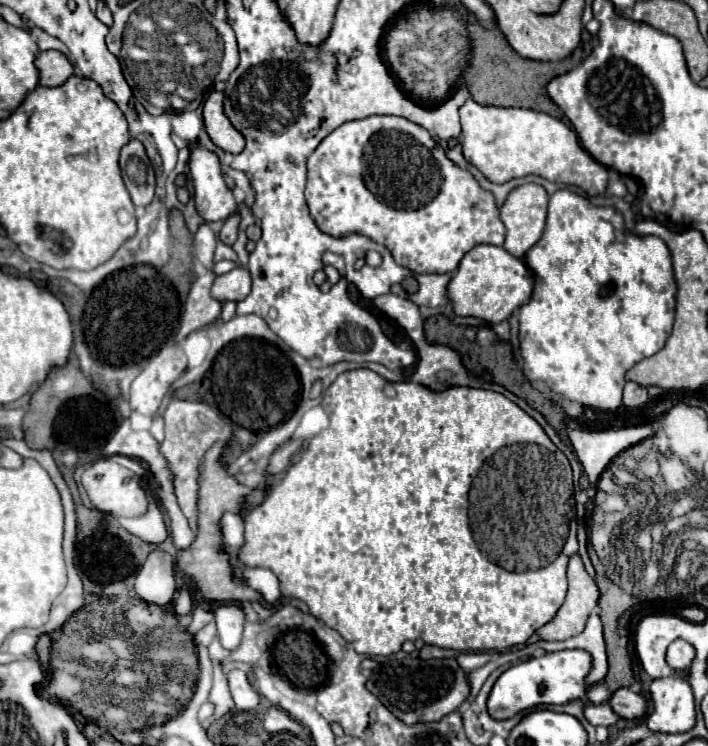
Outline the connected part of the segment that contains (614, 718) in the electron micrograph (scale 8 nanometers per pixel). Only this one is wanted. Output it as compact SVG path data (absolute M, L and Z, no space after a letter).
M594 704L584 706L584 716L592 726L612 726L620 720L612 708L596 708Z

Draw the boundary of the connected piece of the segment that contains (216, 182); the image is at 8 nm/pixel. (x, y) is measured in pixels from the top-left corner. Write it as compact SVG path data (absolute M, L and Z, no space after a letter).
M198 142L190 144L190 174L196 208L204 222L226 220L236 210L232 188L226 184L220 160Z

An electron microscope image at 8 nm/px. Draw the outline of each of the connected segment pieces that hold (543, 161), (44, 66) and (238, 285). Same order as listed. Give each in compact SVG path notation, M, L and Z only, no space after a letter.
M466 100L460 106L462 124L462 152L490 182L504 184L526 174L542 176L550 182L580 186L590 196L604 194L608 184L608 170L596 162L582 146L576 132L550 114L528 108L496 108L480 106Z
M58 50L40 52L36 56L36 66L40 70L40 84L42 86L62 86L74 74L74 66Z
M236 266L228 274L222 274L216 278L216 282L212 286L212 296L220 302L226 302L226 300L238 302L250 294L250 286L252 286L252 276L250 276L248 268Z

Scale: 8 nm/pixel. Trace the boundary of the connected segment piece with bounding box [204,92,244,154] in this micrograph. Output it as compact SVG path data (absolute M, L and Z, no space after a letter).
M212 92L204 102L204 126L212 142L222 150L232 154L244 150L244 136L224 114L224 92Z

